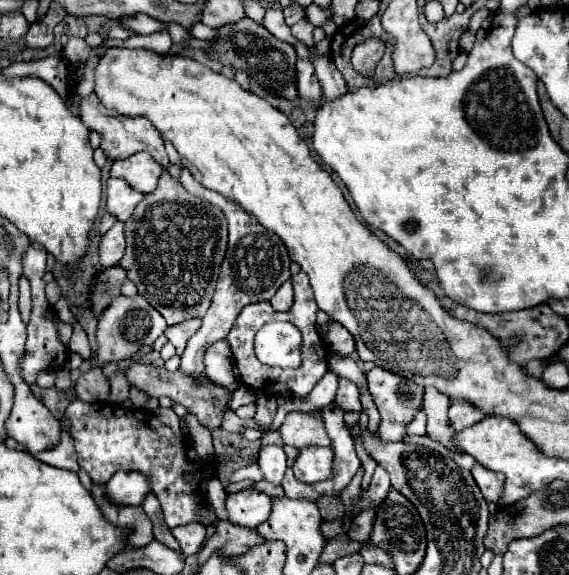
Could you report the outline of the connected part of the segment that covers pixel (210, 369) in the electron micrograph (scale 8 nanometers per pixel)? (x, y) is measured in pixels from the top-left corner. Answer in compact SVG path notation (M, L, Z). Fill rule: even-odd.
M218 340L216 344L212 344L208 348L204 364L206 364L208 378L212 378L216 384L220 384L224 388L238 390L234 360L232 360L232 352L230 352L230 346L226 340Z

